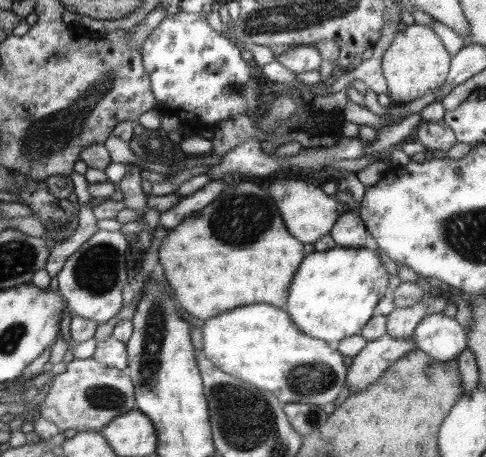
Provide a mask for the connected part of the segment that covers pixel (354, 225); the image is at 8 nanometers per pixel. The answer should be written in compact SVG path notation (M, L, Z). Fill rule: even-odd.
M356 210L341 215L330 234L338 247L366 248L368 230Z

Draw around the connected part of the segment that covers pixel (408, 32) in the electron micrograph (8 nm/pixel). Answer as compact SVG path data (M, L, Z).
M414 23L398 31L381 58L390 100L395 104L408 103L443 86L450 74L451 57L442 38L428 25Z

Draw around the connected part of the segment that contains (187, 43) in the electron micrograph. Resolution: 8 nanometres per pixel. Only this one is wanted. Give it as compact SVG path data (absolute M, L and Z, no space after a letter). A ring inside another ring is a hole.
M185 13L167 15L148 35L141 48L144 68L151 77L152 91L155 92L159 110L167 115L176 116L183 126L200 129L217 126L236 114L261 114L264 105L260 105L258 82L250 76L250 63L242 58L240 48L218 34L206 21L204 13Z

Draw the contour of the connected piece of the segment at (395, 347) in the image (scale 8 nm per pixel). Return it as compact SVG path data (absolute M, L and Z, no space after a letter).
M384 334L367 341L366 346L353 358L348 369L350 394L374 384L382 372L388 370L396 360L416 349L413 339L402 340Z

